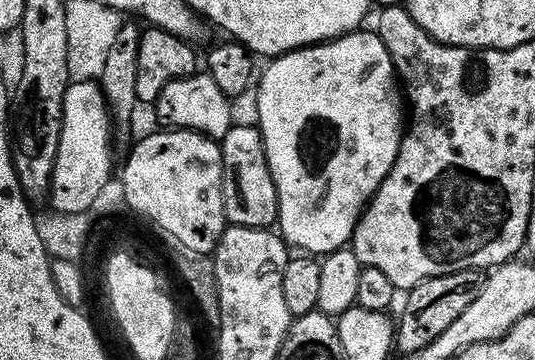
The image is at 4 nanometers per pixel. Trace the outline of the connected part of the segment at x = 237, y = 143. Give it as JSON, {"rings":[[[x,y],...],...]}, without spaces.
{"rings":[[[232,125],[219,144],[224,165],[225,219],[233,226],[271,227],[278,218],[278,196],[259,129]]]}

